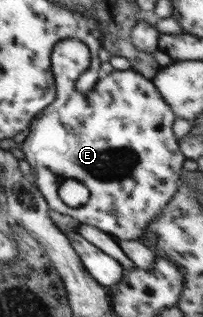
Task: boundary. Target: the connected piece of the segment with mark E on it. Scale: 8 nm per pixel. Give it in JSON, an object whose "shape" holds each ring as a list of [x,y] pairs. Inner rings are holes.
{"shape":[[[69,38],[58,41],[55,44],[52,51],[52,72],[56,83],[55,101],[43,109],[31,122],[29,130],[27,131],[27,137],[20,146],[25,154],[24,159],[29,162],[29,165],[32,167],[32,173],[35,175],[34,181],[36,182],[36,190],[44,197],[49,209],[59,211],[59,213],[63,213],[63,215],[71,215],[79,224],[93,226],[93,228],[99,229],[103,233],[112,235],[117,241],[141,240],[141,235],[147,230],[147,226],[163,213],[165,206],[171,201],[175,193],[177,193],[181,183],[180,178],[182,174],[185,173],[183,164],[185,163],[186,157],[181,153],[178,144],[179,139],[175,137],[172,130],[172,125],[175,123],[177,117],[169,105],[167,105],[167,102],[162,98],[162,93],[159,93],[159,90],[155,87],[152,80],[133,69],[125,71],[113,70],[108,75],[102,74],[90,92],[86,94],[79,93],[74,85],[77,78],[89,67],[89,63],[90,49],[87,47],[87,44],[84,44],[80,39]],[[65,179],[76,179],[90,189],[90,198],[85,206],[69,207],[61,201],[61,198],[57,195],[57,189],[59,189],[59,185],[61,185]]]}

